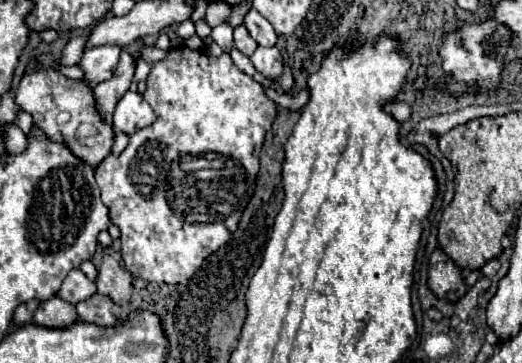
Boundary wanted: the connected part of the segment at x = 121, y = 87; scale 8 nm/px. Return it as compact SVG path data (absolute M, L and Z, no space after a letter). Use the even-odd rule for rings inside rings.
M122 51L118 69L114 71L112 79L108 79L104 83L98 83L94 87L94 97L96 97L98 111L102 113L102 117L108 123L112 123L114 107L120 101L120 97L130 89L132 79L134 79L134 59L132 59L132 55L128 51Z

